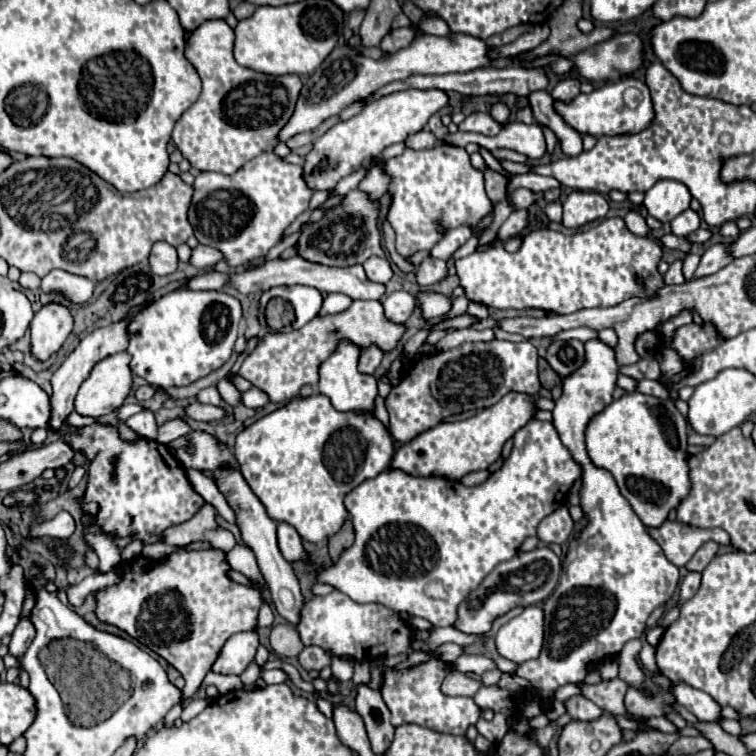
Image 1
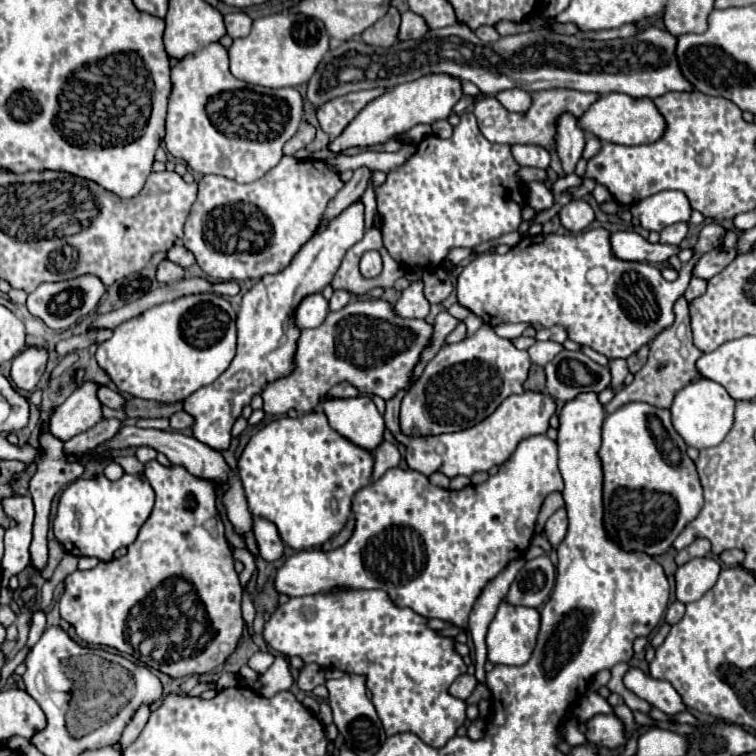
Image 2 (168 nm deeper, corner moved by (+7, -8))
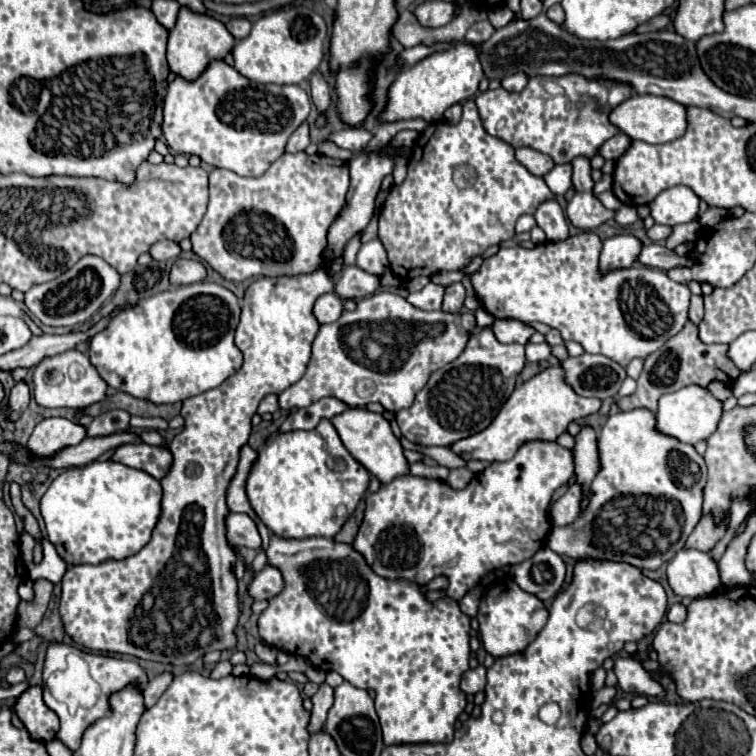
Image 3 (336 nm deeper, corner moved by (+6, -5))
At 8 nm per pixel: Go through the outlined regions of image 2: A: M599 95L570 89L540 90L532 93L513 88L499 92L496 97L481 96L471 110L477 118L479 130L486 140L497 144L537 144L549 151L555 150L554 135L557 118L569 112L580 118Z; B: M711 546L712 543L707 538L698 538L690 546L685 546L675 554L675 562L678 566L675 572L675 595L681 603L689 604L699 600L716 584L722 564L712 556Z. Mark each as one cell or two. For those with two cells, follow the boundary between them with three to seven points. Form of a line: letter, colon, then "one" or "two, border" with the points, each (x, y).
A: two, border (531, 93), (531, 104), (525, 113), (516, 113), (508, 110), (494, 97)
B: two, border (711, 556), (692, 557), (678, 567)

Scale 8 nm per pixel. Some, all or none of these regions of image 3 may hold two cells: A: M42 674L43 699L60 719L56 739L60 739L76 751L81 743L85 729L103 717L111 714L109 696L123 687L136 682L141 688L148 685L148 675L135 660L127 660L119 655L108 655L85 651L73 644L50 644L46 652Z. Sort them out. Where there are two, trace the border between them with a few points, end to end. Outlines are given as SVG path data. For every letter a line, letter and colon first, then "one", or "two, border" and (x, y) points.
A: one

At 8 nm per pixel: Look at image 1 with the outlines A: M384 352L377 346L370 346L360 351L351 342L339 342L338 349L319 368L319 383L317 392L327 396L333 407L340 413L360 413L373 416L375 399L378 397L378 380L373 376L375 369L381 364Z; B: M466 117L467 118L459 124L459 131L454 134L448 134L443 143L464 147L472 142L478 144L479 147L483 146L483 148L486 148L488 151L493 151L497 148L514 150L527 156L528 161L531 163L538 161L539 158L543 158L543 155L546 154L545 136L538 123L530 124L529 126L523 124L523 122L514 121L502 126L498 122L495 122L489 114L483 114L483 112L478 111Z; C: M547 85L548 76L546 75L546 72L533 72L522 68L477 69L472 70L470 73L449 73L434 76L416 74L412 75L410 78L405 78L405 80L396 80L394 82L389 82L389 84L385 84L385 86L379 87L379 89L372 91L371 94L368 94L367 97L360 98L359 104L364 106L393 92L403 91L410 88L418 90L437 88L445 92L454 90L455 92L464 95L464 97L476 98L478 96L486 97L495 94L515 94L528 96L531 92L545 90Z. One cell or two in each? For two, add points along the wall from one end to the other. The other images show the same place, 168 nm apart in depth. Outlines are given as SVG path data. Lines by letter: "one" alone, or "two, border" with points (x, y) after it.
A: two, border (361, 352), (356, 368), (360, 372), (372, 375)
B: two, border (502, 126), (494, 136), (488, 136), (482, 132), (459, 130)
C: one

